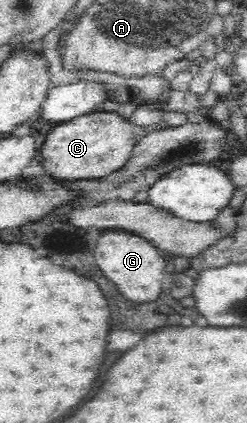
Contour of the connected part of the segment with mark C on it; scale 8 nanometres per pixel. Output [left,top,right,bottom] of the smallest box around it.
[38,110,137,180]

